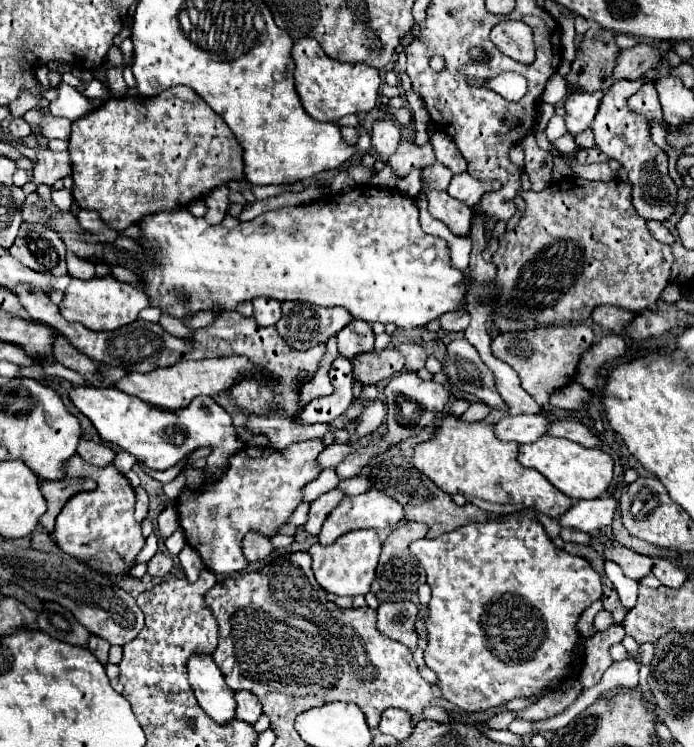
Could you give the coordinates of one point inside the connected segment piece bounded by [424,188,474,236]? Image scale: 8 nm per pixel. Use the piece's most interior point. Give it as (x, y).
(458, 217)

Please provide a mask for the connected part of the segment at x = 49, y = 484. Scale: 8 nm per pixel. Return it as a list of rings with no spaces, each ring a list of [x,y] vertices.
[[[62,478],[62,480],[42,480],[40,482],[40,490],[42,496],[46,500],[48,510],[40,516],[38,524],[46,530],[52,532],[54,530],[54,520],[60,514],[62,506],[68,502],[68,498],[72,498],[74,494],[82,492],[82,490],[94,490],[96,482],[88,480],[88,478]]]

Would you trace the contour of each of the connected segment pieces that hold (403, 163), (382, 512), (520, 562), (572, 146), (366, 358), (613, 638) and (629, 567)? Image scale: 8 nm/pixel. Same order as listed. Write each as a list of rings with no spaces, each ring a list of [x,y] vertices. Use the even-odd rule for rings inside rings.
[[[402,140],[396,154],[388,158],[388,166],[398,178],[408,176],[412,170],[424,170],[428,166],[436,164],[436,156],[430,144],[416,146],[410,140]]]
[[[368,490],[352,498],[344,496],[344,500],[326,516],[318,542],[332,544],[338,536],[360,528],[394,528],[402,518],[404,510],[400,504],[390,496],[384,496],[384,492]]]
[[[526,508],[514,514],[506,514],[486,522],[468,522],[452,532],[446,532],[438,538],[422,538],[410,544],[410,552],[418,558],[418,562],[422,564],[422,568],[426,570],[426,578],[428,584],[432,588],[432,600],[428,604],[430,608],[430,618],[428,618],[428,646],[424,650],[424,658],[428,668],[432,668],[438,674],[438,686],[442,690],[442,696],[446,700],[450,700],[452,704],[456,704],[462,712],[466,714],[474,714],[474,712],[484,712],[490,710],[490,706],[504,706],[514,698],[526,698],[526,696],[534,696],[540,690],[552,686],[562,686],[564,676],[570,672],[572,668],[572,650],[574,644],[578,640],[578,630],[576,630],[576,620],[578,616],[596,600],[602,598],[602,584],[600,584],[600,576],[598,572],[590,566],[588,560],[580,558],[580,556],[572,556],[566,550],[560,550],[554,546],[554,542],[550,540],[550,536],[546,534],[544,526],[536,520],[536,510],[534,508]]]
[[[566,134],[566,136],[558,138],[558,140],[554,142],[554,146],[556,146],[562,154],[576,154],[576,152],[578,152],[578,144],[576,144],[576,140],[574,140],[572,134]]]
[[[384,348],[380,352],[372,350],[354,356],[352,366],[354,366],[354,378],[364,386],[368,386],[388,380],[390,376],[404,370],[404,356],[396,348]]]
[[[612,624],[608,630],[598,632],[596,636],[586,640],[586,652],[584,652],[584,666],[580,672],[580,684],[584,688],[592,688],[600,682],[602,672],[612,664],[610,656],[608,656],[608,648],[616,642],[622,642],[624,638],[624,628]]]
[[[622,544],[606,546],[606,550],[604,550],[604,558],[616,562],[616,564],[624,570],[624,574],[626,574],[628,578],[632,578],[632,580],[640,580],[640,576],[650,574],[652,564],[654,564],[652,556],[638,554],[638,552],[630,550],[630,548],[622,546]]]

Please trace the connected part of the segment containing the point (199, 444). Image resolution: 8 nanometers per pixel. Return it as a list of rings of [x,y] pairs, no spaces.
[[[72,388],[70,398],[74,406],[90,418],[90,422],[106,442],[112,442],[122,450],[130,452],[140,464],[144,464],[150,470],[164,472],[176,466],[194,450],[210,448],[204,472],[208,480],[218,480],[230,464],[230,458],[246,446],[238,438],[230,414],[210,396],[196,396],[192,404],[176,412],[162,410],[158,406],[142,402],[140,398],[124,394],[118,388]]]

